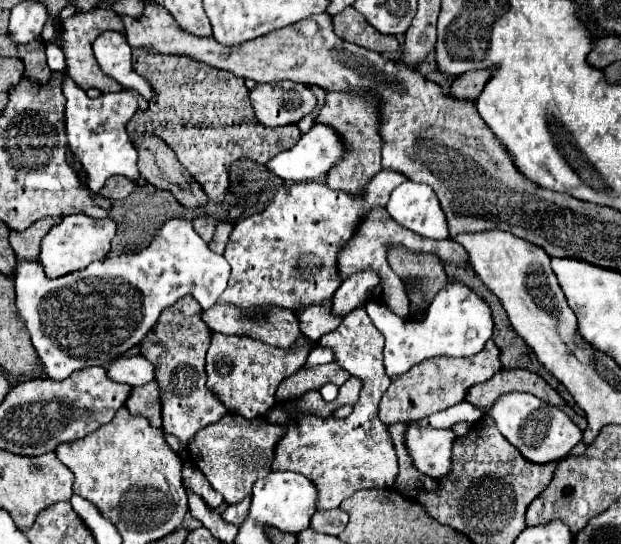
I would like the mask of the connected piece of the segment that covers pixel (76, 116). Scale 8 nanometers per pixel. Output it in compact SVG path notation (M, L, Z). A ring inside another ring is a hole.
M70 77L64 79L64 95L66 99L66 133L68 133L68 151L78 157L82 167L88 173L88 189L98 195L104 187L106 179L112 175L126 175L130 179L138 177L136 167L136 149L132 141L128 141L126 123L136 113L138 103L130 91L118 93L102 93L100 99L90 99L82 89L74 85Z

